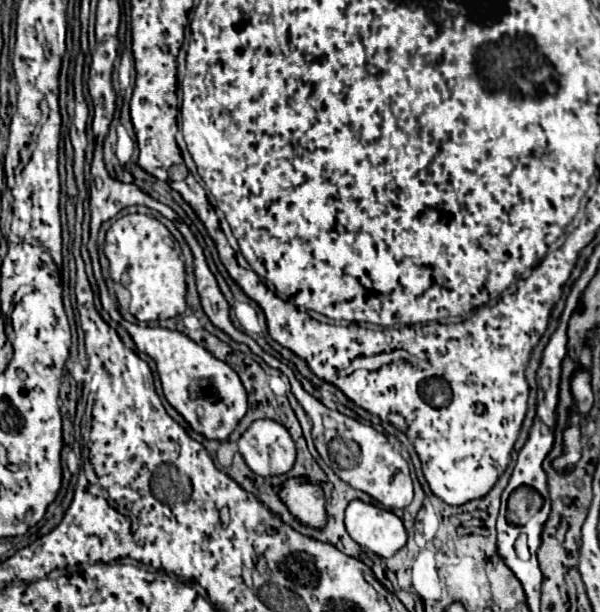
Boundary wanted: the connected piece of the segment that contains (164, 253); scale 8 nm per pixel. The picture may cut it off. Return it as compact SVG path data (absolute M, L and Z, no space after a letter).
M127 214L113 222L105 238L105 256L111 264L111 278L131 292L129 312L143 322L167 320L185 312L185 266L179 258L179 242L153 216Z

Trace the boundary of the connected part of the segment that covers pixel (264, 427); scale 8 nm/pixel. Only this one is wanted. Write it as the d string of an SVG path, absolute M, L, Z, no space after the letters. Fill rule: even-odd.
M255 420L241 434L239 454L259 476L283 476L295 464L295 444L275 420Z

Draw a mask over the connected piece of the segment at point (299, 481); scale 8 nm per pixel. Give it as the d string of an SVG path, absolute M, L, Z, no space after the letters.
M289 478L279 496L301 524L319 528L325 524L327 512L325 512L325 500L315 496L317 490L319 486L311 484L305 478Z

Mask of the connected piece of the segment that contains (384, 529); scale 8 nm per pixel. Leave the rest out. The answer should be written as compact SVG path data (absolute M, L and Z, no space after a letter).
M361 500L349 502L345 526L361 548L375 552L381 558L391 558L407 542L405 526L391 510Z

